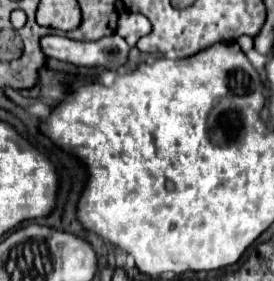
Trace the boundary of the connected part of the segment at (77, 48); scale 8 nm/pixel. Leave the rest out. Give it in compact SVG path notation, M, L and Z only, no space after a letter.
M118 33L98 41L72 41L68 37L48 35L42 39L42 49L48 57L78 65L78 67L104 67L122 71L128 63L130 45Z

